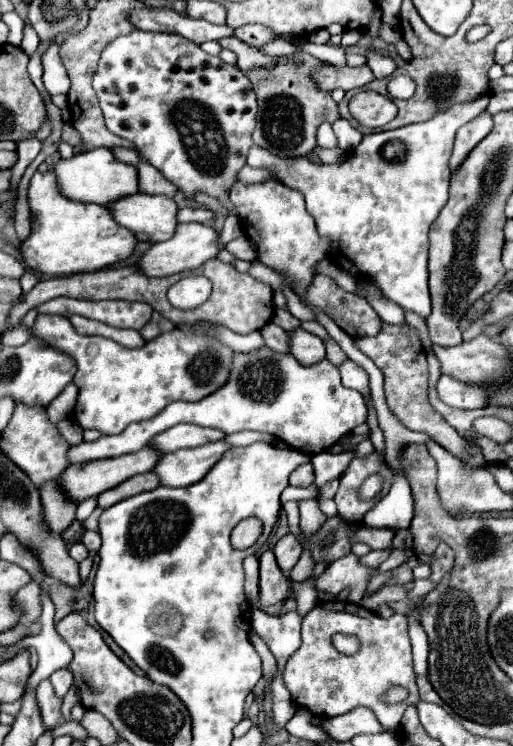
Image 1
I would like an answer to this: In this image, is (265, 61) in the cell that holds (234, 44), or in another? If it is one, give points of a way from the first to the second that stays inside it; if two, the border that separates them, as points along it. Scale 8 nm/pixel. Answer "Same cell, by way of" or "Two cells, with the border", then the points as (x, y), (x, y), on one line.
Same cell, by way of (250, 57)

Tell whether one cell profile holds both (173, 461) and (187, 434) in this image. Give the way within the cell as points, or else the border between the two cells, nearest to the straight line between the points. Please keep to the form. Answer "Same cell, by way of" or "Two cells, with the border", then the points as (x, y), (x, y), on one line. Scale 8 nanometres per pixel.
Two cells, with the border (163, 453), (175, 452), (176, 450), (188, 448), (199, 448), (200, 446), (204, 446), (204, 444), (224, 441)

